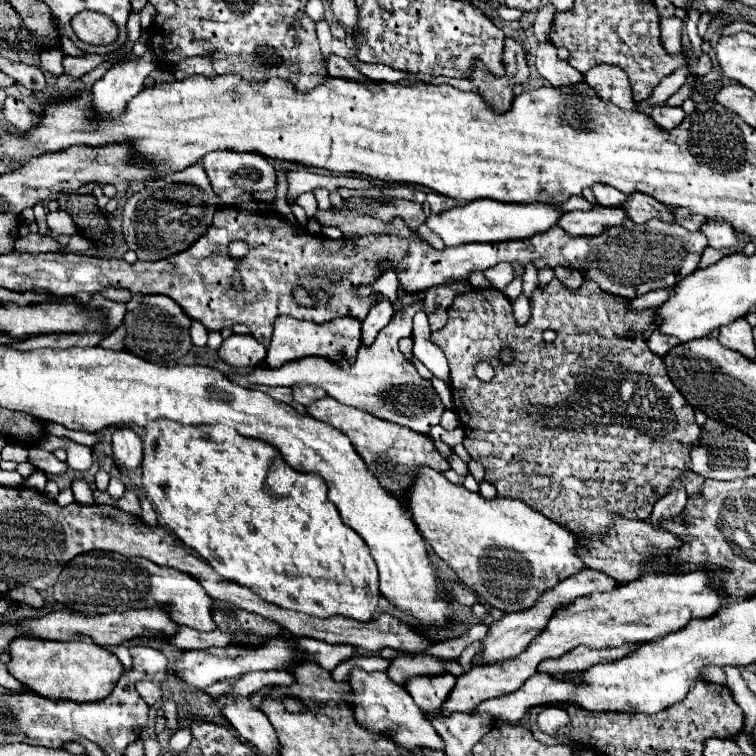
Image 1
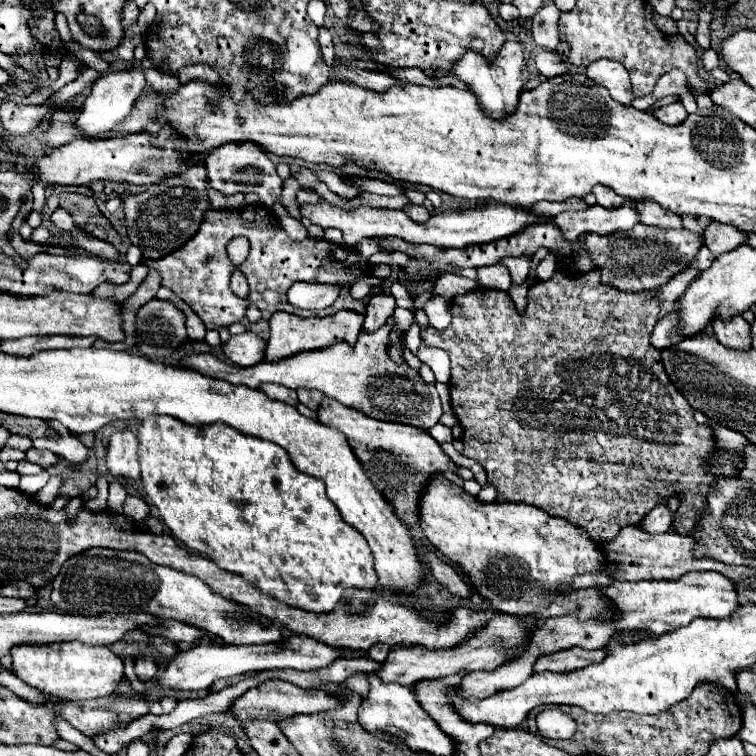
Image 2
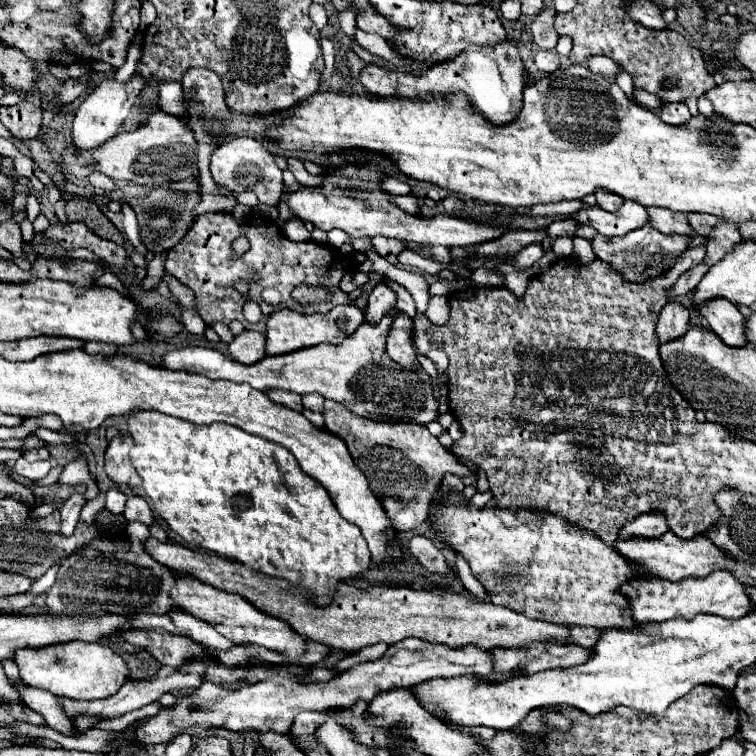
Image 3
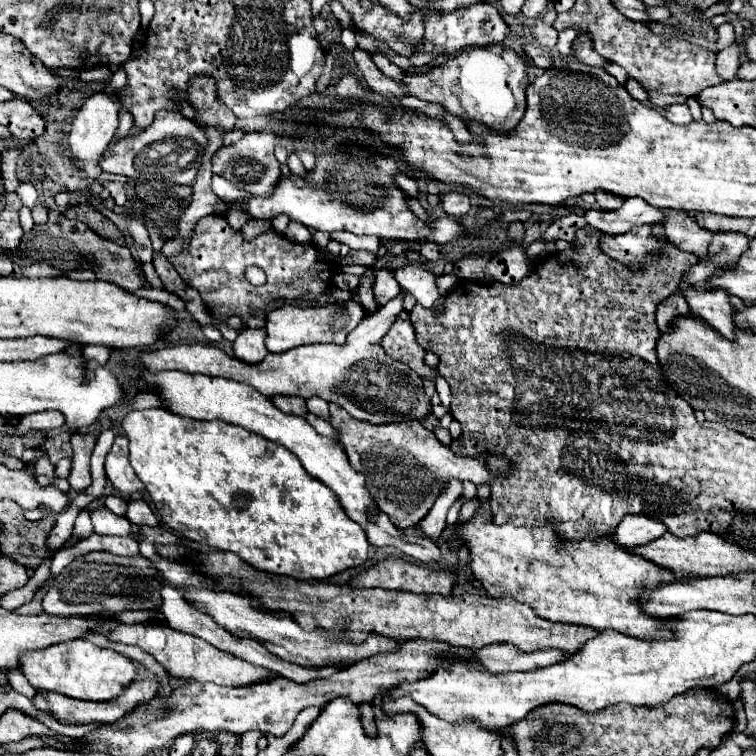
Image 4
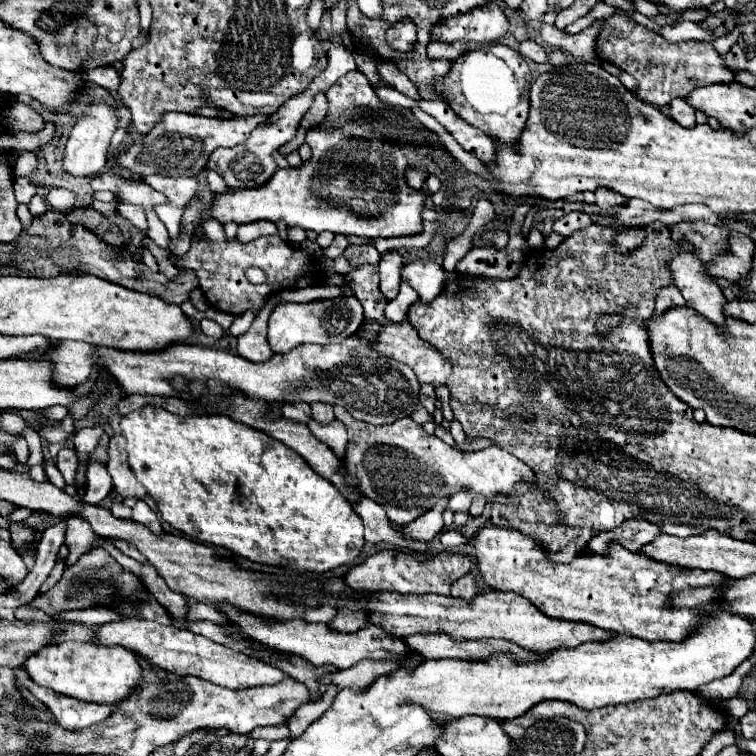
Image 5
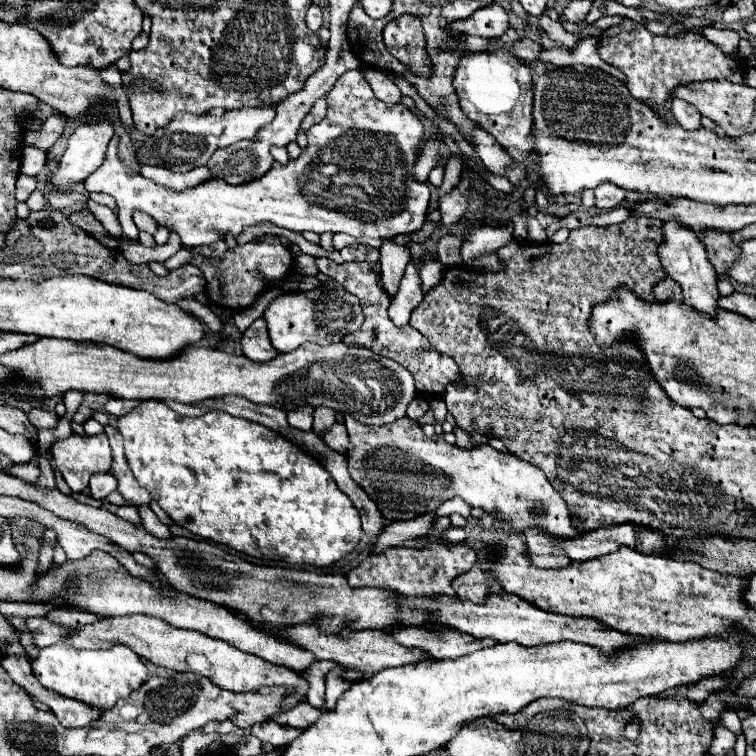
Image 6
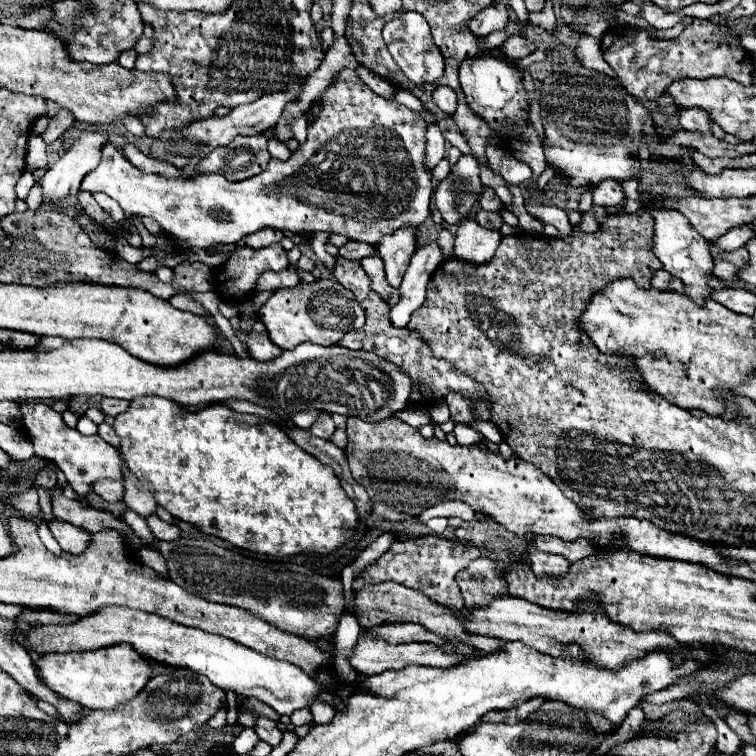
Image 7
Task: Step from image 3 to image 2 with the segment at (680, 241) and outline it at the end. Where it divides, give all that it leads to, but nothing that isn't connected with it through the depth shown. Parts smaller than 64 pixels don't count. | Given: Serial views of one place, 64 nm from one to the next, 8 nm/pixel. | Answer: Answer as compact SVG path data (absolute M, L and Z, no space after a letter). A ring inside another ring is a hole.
M636 224L632 232L620 232L612 236L588 234L586 248L592 256L596 268L602 270L602 280L620 290L652 290L666 284L674 274L682 272L692 260L692 252L702 246L702 236L688 230L668 230L652 228L646 224Z

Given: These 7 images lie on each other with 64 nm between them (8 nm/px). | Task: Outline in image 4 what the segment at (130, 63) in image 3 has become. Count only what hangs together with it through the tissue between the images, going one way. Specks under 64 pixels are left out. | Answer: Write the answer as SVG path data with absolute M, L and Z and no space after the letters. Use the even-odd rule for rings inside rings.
M119 68L116 72L114 72L110 82L106 85L106 90L113 99L118 100L116 95L113 94L109 88L122 88L126 85L126 82L126 73L124 72L123 68Z

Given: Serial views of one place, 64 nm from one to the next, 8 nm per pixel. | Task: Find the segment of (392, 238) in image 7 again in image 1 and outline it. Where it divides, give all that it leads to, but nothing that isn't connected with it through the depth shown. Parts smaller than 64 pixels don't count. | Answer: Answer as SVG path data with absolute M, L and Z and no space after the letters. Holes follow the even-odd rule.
M388 298L378 300L378 302L370 308L366 320L362 322L362 342L364 342L364 344L370 344L370 342L376 338L376 334L390 322L392 314L394 314L392 302L390 302Z

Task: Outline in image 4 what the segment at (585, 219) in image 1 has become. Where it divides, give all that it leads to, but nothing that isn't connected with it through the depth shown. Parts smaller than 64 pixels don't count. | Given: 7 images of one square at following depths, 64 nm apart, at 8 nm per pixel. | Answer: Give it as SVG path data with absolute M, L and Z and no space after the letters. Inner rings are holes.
M626 198L622 208L612 210L612 212L590 208L588 212L584 212L584 218L586 218L588 226L592 226L604 234L612 234L612 236L628 232L634 226L658 224L658 222L666 220L666 216L660 208L650 206L646 200L640 200L640 198Z

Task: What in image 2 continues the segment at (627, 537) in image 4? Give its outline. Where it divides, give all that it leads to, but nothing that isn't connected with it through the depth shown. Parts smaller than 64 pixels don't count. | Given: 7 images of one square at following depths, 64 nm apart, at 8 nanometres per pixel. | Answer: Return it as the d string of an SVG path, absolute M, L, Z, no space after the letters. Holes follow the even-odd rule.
M670 498L670 502L668 502L666 506L664 506L664 504L658 504L652 512L648 512L648 514L642 518L642 522L638 524L638 528L644 530L644 532L648 532L648 534L668 532L676 508L678 508L678 500L676 500L676 498Z

